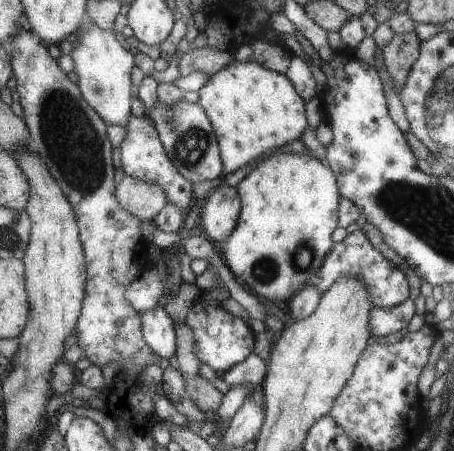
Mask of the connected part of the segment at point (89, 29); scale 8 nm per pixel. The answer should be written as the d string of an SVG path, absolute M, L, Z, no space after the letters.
M87 18L79 31L82 38L72 43L74 50L71 56L82 99L98 114L104 125L126 127L133 118L131 70L135 66L135 55L122 48L114 31L100 31Z

